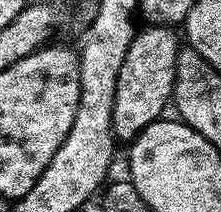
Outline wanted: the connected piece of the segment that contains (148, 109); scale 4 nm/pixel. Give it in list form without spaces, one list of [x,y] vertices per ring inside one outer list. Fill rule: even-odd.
[[[144,26],[130,42],[114,94],[112,134],[117,141],[135,140],[142,129],[165,115],[164,107],[169,107],[174,90],[176,54],[182,47],[181,37],[172,32],[175,31],[168,26]]]

